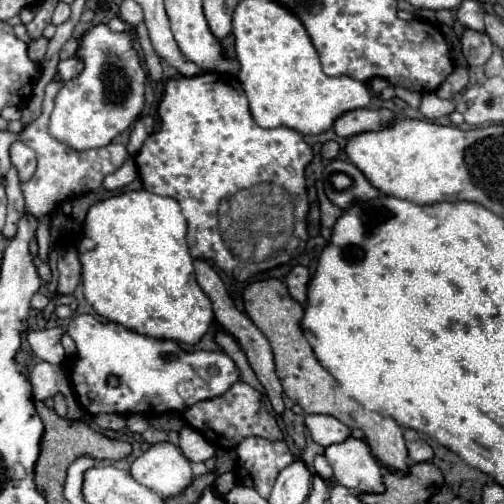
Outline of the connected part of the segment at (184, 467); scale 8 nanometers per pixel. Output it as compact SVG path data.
M170 442L152 444L132 462L130 472L136 482L164 498L176 496L176 492L182 492L192 482L188 458Z

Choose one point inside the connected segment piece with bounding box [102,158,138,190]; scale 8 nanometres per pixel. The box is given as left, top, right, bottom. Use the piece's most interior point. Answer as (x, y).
(125, 175)

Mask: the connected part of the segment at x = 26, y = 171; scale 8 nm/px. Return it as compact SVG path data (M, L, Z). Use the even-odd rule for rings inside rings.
M14 142L12 148L10 148L10 156L12 156L12 166L18 170L20 182L28 182L34 176L34 170L36 170L34 150L28 148L22 142Z

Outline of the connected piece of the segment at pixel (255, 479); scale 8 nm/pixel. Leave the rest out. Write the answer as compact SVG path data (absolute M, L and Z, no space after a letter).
M244 438L238 448L238 484L252 486L262 498L268 498L270 488L288 464L294 462L294 456L288 450L284 440L270 442L266 438Z

